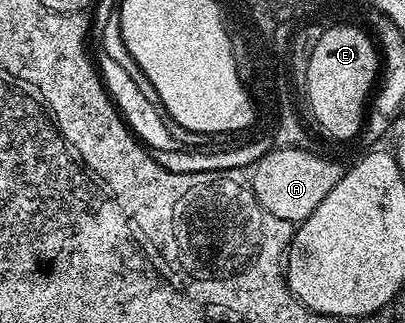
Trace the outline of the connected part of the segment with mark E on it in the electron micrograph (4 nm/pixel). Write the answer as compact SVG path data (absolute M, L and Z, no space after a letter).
M357 26L325 28L307 64L309 111L314 123L333 140L353 138L362 133L361 121L365 118L365 110L367 114L367 103L379 78L378 47L374 39L362 30Z

